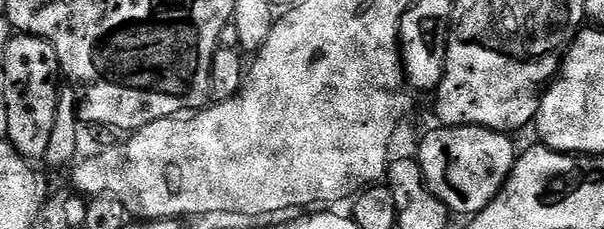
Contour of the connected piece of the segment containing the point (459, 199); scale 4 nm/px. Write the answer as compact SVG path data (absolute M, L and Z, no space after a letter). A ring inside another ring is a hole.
M481 125L436 127L420 141L420 170L424 182L453 213L481 213L504 190L516 165L518 148L508 133L483 129Z

